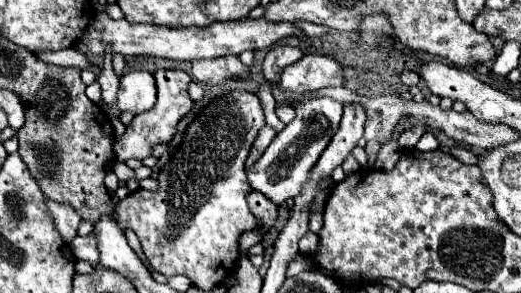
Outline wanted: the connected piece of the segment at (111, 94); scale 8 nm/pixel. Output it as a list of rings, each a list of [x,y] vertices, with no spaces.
[[[107,53],[104,56],[103,69],[101,69],[99,77],[97,77],[97,81],[101,85],[101,97],[109,105],[115,103],[115,99],[117,99],[117,87],[119,87],[119,77],[113,71],[112,58],[111,53]]]

